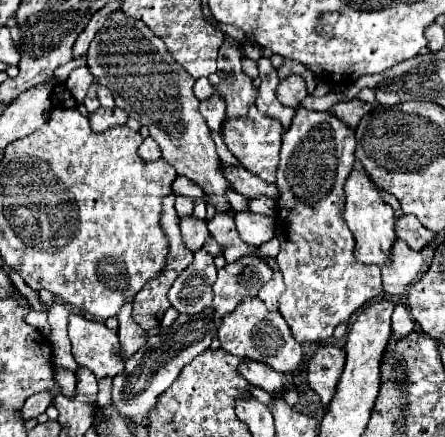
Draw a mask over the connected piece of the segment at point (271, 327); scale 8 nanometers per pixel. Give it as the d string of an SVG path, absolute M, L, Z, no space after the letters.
M258 297L244 299L234 313L224 317L224 321L218 329L218 339L220 339L220 347L224 351L228 351L236 357L242 357L242 359L262 361L278 373L294 371L302 361L302 347L292 337L290 327L282 319L280 311L268 311L266 305Z

